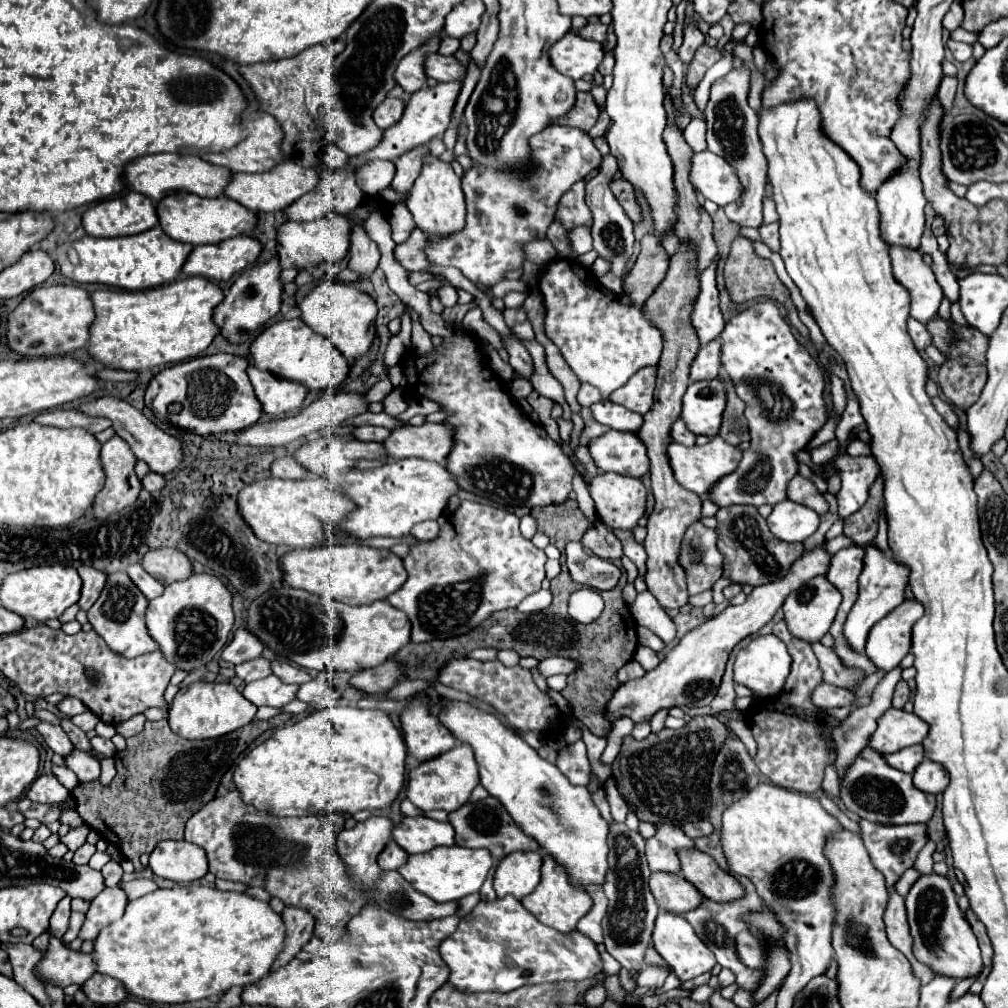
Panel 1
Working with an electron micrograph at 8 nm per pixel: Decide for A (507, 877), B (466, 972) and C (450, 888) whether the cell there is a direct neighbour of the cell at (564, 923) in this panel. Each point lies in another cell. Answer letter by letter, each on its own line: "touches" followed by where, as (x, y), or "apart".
A: touches (539, 880)
B: touches (541, 922)
C: apart

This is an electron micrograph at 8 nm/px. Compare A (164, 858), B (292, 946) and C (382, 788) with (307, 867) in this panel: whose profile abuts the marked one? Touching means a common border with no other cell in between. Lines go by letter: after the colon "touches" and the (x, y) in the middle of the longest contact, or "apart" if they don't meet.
A: touches (202, 848)
B: touches (309, 911)
C: touches (280, 816)

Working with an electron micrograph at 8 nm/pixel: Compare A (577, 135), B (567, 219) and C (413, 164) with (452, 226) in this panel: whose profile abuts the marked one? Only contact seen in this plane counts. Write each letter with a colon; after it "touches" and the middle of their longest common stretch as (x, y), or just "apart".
A: touches (465, 215)
B: apart
C: touches (419, 172)

